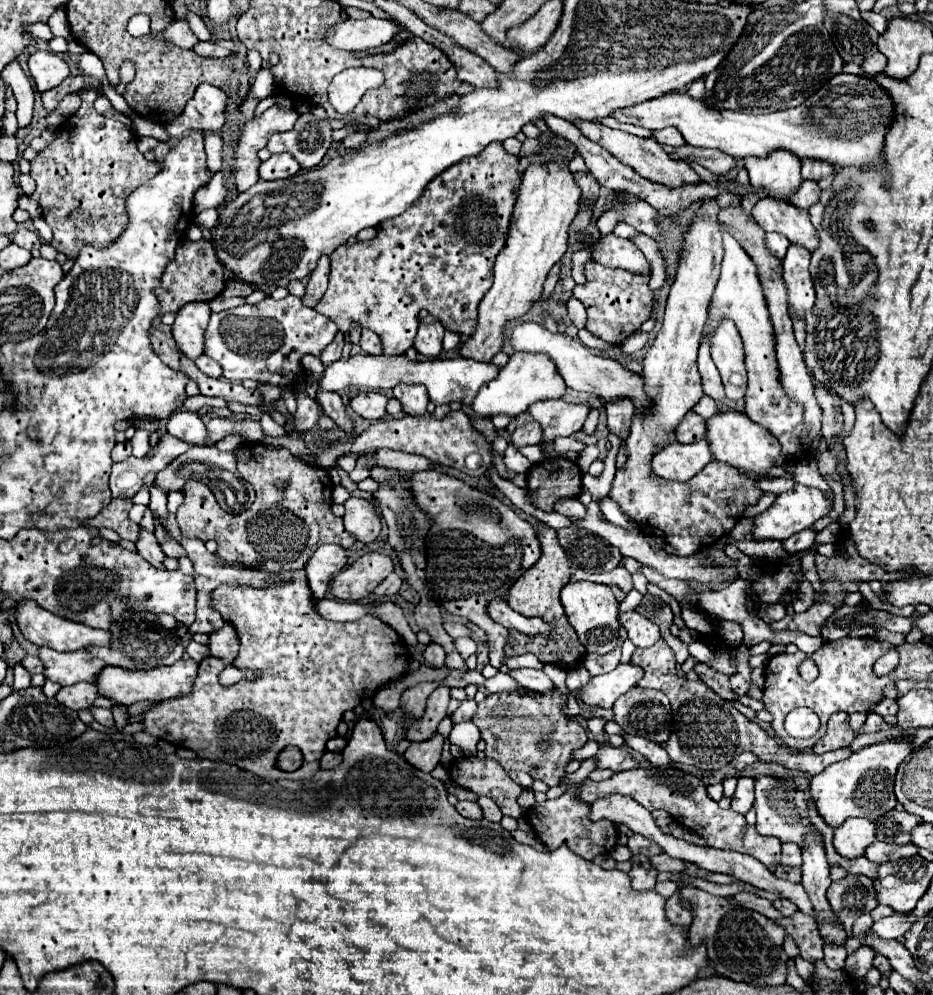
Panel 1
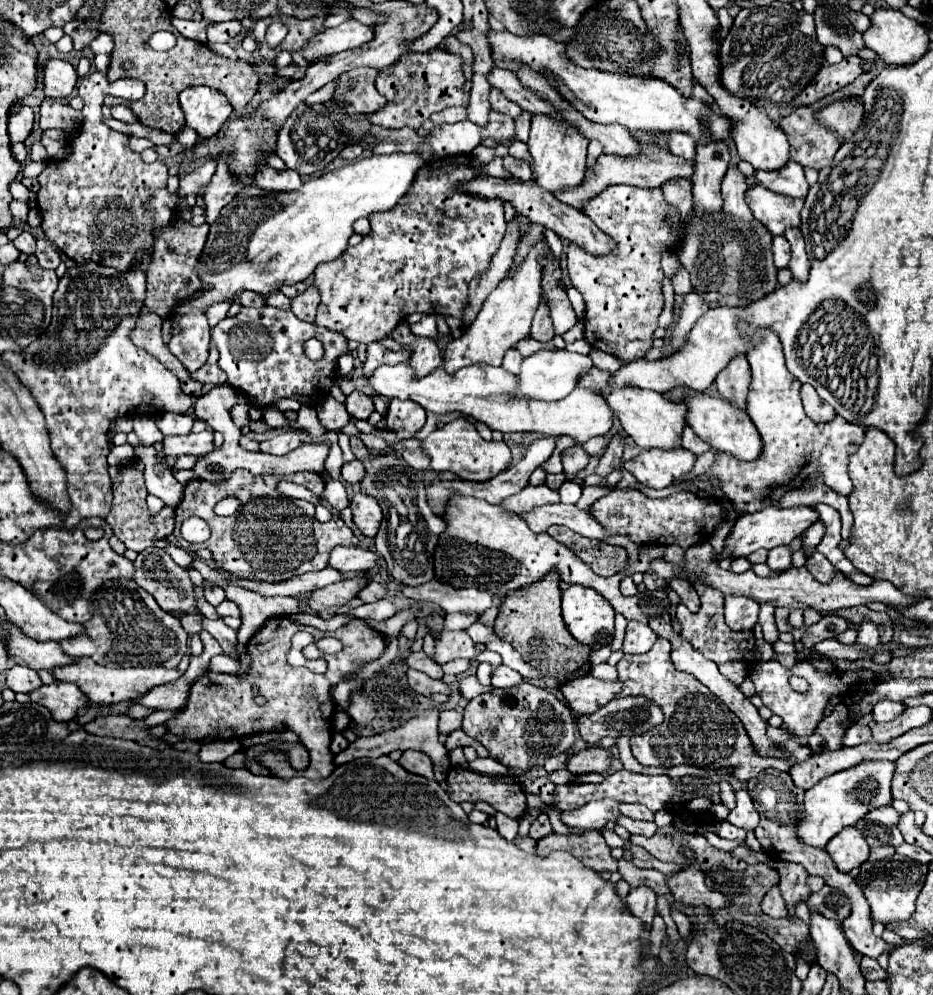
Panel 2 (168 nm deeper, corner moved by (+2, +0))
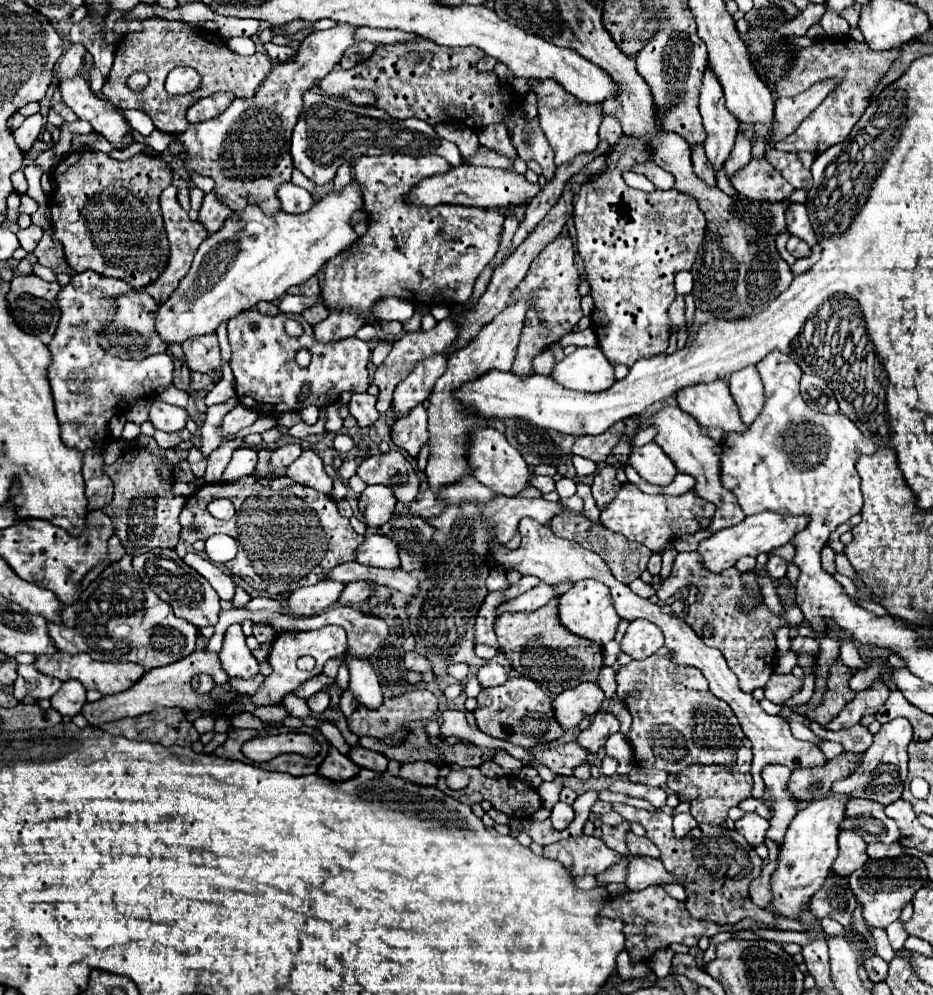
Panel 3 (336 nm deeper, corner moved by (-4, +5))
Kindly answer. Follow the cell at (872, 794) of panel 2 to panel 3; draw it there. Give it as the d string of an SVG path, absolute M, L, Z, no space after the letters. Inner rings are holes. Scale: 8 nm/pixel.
M828 793L824 799L806 803L790 823L784 843L778 855L778 869L772 875L774 903L768 907L772 913L782 913L786 917L798 917L804 903L822 887L824 879L830 873L830 867L838 855L838 829L846 817L846 803L852 795Z

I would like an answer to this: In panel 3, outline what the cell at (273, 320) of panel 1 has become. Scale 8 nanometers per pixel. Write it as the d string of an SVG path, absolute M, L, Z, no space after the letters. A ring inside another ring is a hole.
M248 309L230 319L228 339L232 345L230 367L236 381L238 401L260 415L280 415L286 411L298 411L304 405L316 405L322 409L336 403L340 395L348 389L358 393L364 393L368 389L368 343L360 341L358 337L322 343L314 337L312 325L308 325L302 315L278 313L270 317L262 315L256 309ZM286 319L296 319L304 327L302 337L294 339L284 331ZM302 347L312 351L312 361L308 367L300 367L294 359L296 351ZM304 391L308 393L308 397L300 401L300 393Z

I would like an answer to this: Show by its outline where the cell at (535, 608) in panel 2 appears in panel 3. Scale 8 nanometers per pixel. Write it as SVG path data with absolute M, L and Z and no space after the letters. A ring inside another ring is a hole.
M552 597L544 607L530 613L502 613L494 625L498 645L508 655L512 667L520 675L540 681L552 695L558 695L576 683L596 681L598 671L602 669L602 647L568 633L568 629L560 623L556 605L558 597Z

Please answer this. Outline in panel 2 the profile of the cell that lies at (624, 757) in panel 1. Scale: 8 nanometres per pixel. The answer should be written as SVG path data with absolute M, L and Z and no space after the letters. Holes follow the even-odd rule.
M590 746L584 748L576 754L572 754L566 762L566 770L570 770L572 774L586 774L586 772L606 772L612 764L610 752L600 748L600 746Z

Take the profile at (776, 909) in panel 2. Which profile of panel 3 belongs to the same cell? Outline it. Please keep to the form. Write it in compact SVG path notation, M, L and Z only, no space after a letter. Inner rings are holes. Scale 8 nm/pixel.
M776 861L772 863L766 863L764 869L762 869L762 875L760 879L754 879L754 883L750 885L750 895L752 895L752 901L758 905L758 907L770 907L772 905L772 889L770 889L770 879L772 879L772 873L776 871Z

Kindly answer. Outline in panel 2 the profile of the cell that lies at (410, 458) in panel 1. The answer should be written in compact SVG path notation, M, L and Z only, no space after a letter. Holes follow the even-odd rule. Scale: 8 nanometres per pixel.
M354 458L352 462L346 462L346 464L342 466L342 480L346 480L348 484L360 482L362 476L364 476L364 466L362 466L360 460Z

